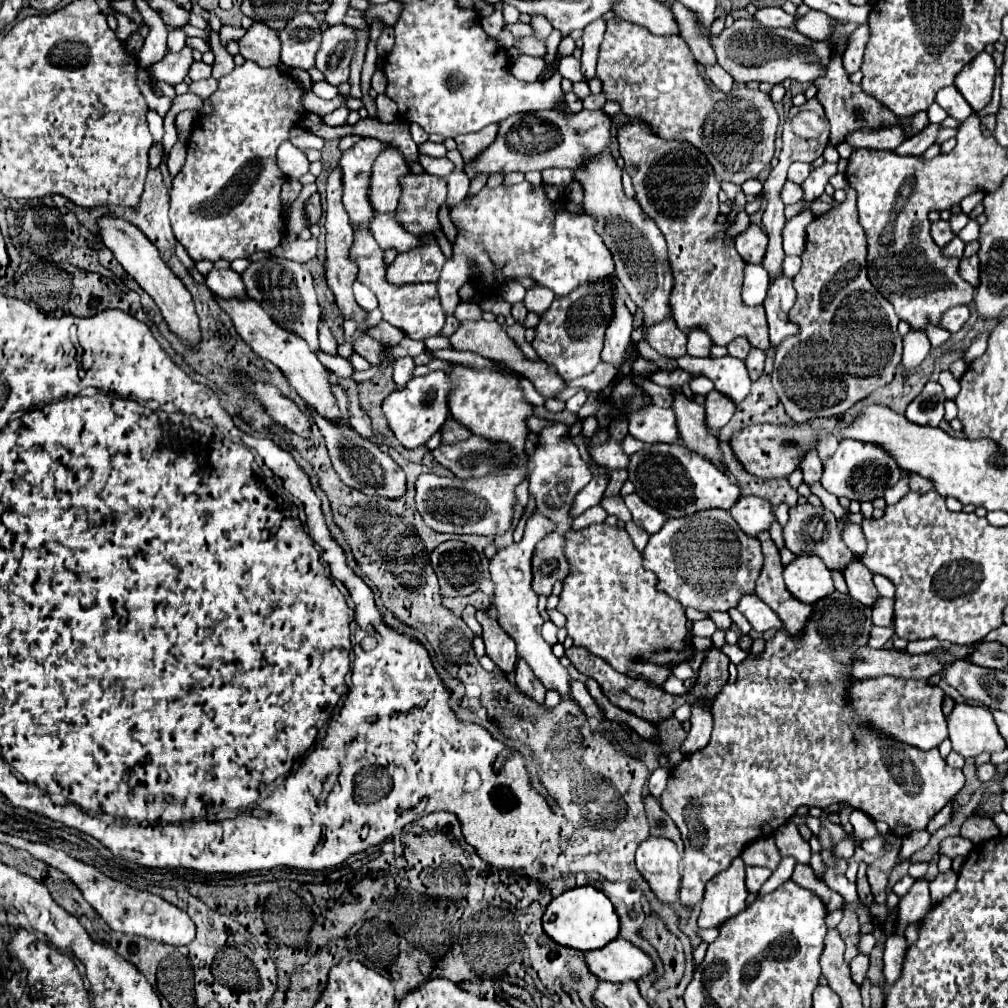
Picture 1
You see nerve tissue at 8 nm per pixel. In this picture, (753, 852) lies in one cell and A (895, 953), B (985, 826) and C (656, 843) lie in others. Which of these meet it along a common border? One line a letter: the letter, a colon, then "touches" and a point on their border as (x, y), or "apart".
A: apart
B: apart
C: apart

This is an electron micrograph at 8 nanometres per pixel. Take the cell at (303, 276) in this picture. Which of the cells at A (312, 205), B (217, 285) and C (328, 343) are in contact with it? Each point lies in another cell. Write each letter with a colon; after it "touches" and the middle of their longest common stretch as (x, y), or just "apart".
A: apart
B: touches (244, 285)
C: touches (318, 334)

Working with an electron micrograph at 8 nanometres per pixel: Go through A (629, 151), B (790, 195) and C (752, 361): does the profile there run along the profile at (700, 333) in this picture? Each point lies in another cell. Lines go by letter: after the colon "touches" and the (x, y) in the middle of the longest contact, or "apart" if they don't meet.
A: touches (704, 329)
B: apart
C: apart

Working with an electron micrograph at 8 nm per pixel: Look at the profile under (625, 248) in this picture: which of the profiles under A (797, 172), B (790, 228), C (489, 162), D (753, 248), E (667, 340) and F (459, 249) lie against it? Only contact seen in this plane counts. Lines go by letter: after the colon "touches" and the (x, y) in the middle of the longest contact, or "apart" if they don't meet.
A: apart
B: apart
C: touches (596, 156)
D: apart
E: touches (658, 320)
F: touches (607, 246)

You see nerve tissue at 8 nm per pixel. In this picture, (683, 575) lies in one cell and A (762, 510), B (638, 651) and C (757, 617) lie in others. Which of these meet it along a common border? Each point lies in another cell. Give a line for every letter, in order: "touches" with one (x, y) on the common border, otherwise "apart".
A: touches (739, 525)
B: touches (657, 582)
C: touches (742, 596)

